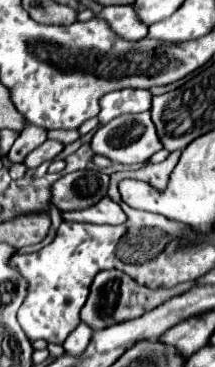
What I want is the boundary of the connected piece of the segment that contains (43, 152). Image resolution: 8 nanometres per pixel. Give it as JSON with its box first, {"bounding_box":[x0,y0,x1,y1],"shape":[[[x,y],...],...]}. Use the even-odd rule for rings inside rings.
{"bounding_box":[23,139,63,169],"shape":[[[47,139],[45,143],[29,153],[23,163],[28,169],[35,168],[45,161],[52,161],[61,151],[63,151],[63,143]]]}

